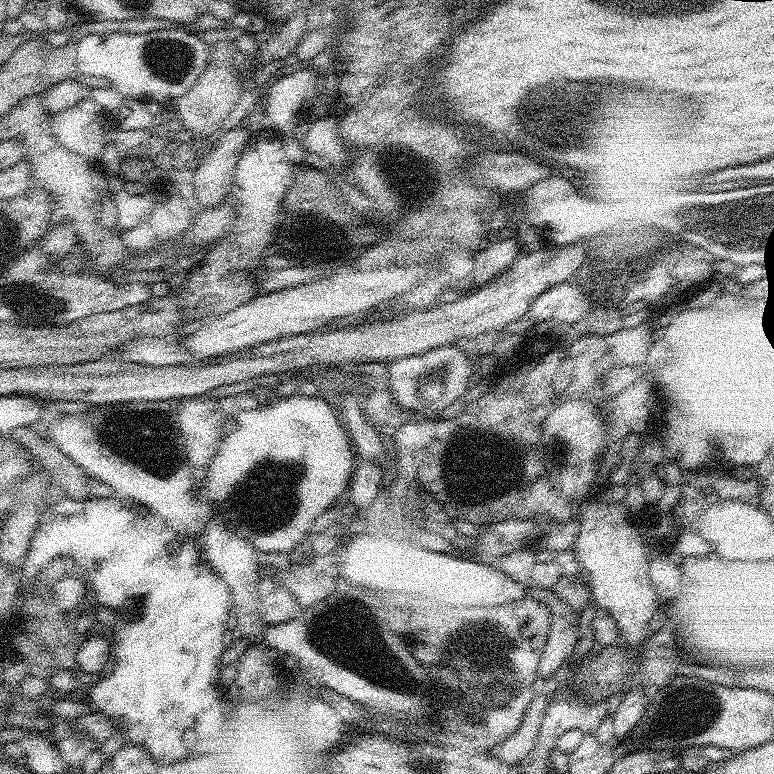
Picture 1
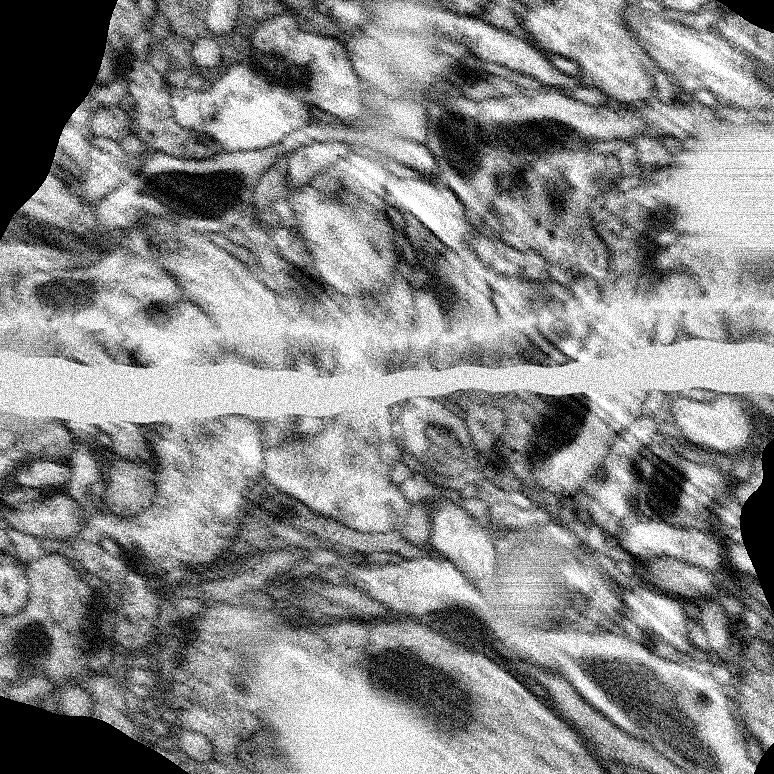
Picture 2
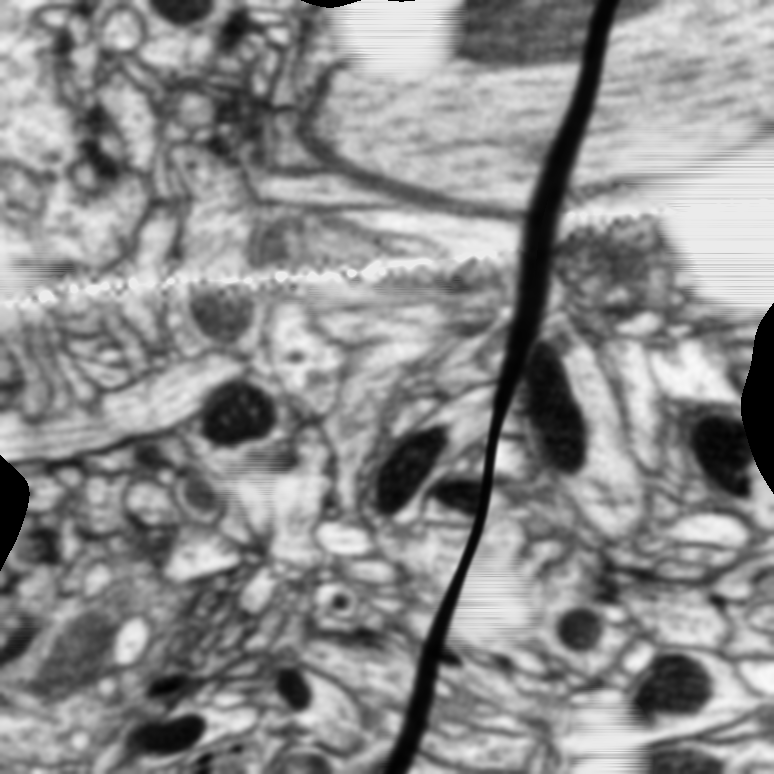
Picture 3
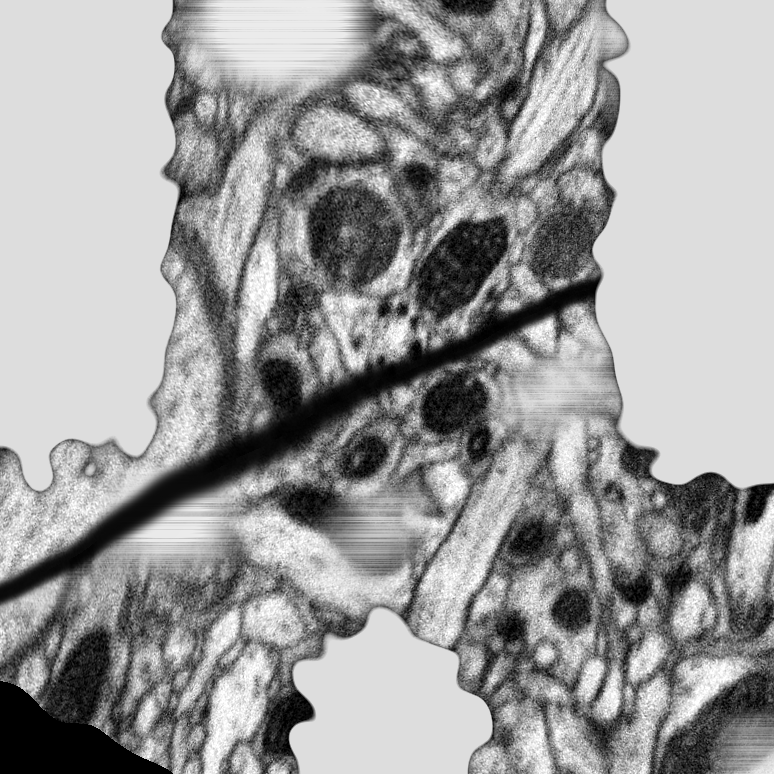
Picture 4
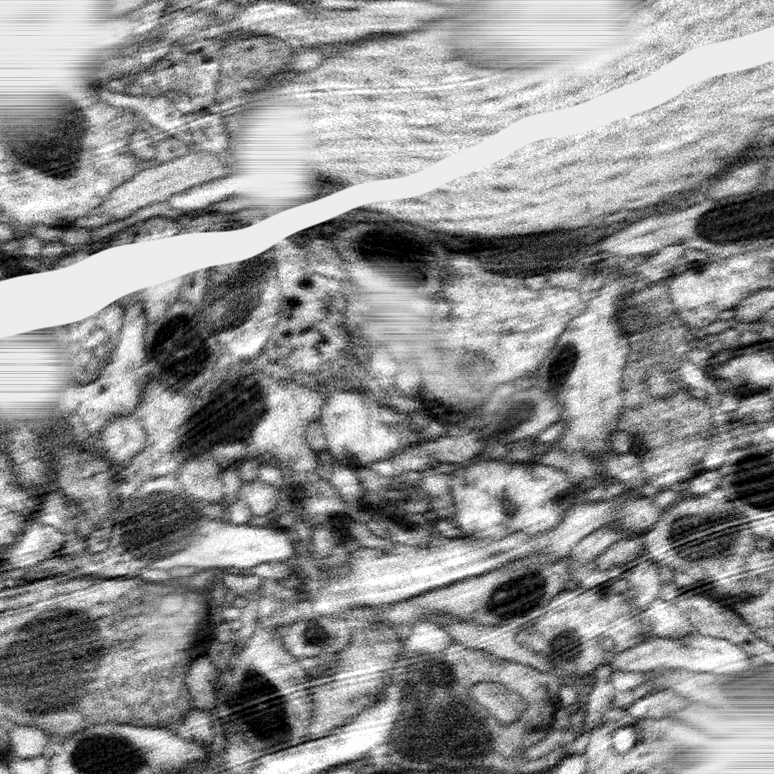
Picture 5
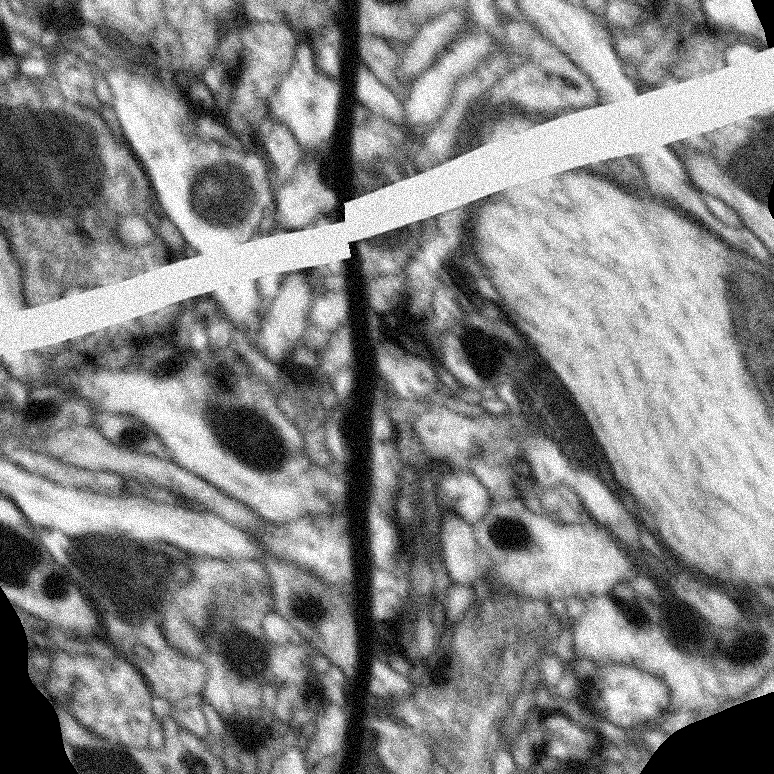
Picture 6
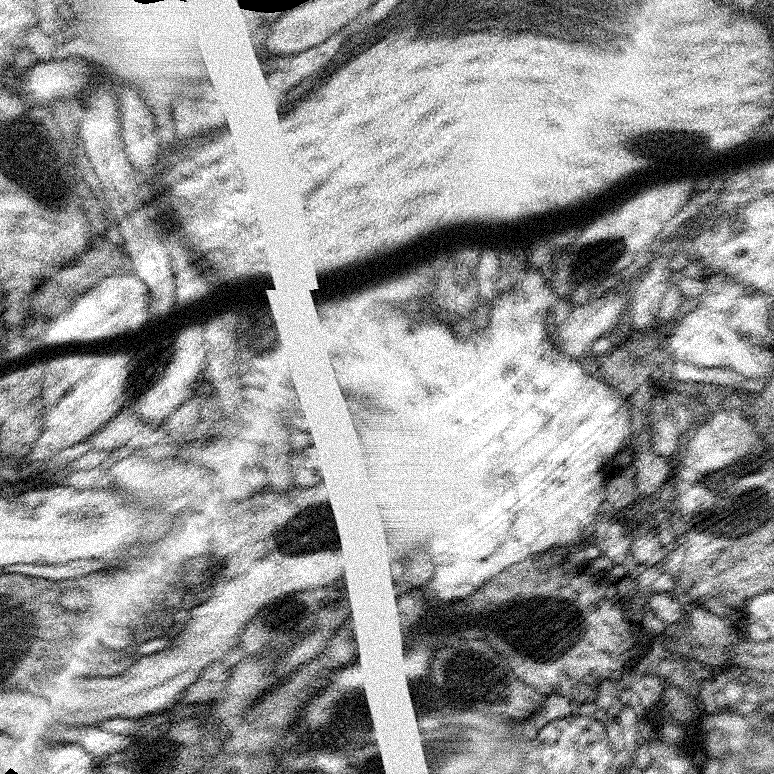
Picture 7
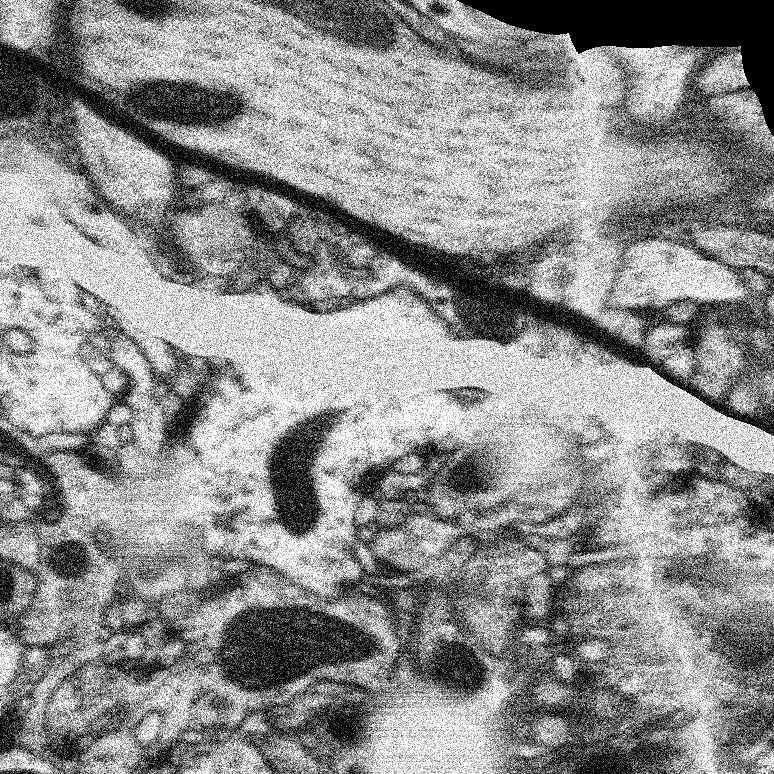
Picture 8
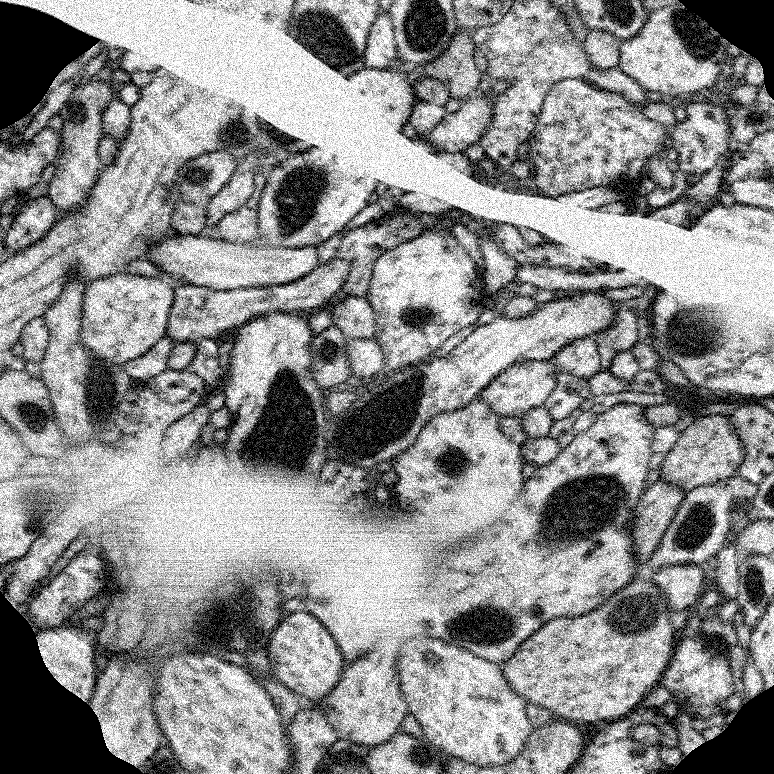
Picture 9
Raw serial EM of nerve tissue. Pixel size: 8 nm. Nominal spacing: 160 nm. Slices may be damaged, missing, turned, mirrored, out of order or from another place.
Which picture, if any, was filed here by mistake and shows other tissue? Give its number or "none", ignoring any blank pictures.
9

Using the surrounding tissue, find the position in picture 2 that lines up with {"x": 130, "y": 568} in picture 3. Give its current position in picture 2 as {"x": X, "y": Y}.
{"x": 204, "y": 75}

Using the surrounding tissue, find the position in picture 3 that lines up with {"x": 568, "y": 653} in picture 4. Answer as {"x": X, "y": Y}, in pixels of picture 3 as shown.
{"x": 606, "y": 639}

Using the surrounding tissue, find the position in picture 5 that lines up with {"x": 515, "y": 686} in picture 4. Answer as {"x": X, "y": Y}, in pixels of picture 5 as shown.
{"x": 656, "y": 594}

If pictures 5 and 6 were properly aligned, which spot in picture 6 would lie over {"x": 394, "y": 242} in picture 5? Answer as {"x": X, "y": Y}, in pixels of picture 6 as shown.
{"x": 508, "y": 340}

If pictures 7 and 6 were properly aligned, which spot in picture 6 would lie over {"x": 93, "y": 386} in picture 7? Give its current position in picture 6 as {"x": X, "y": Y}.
{"x": 301, "y": 122}

